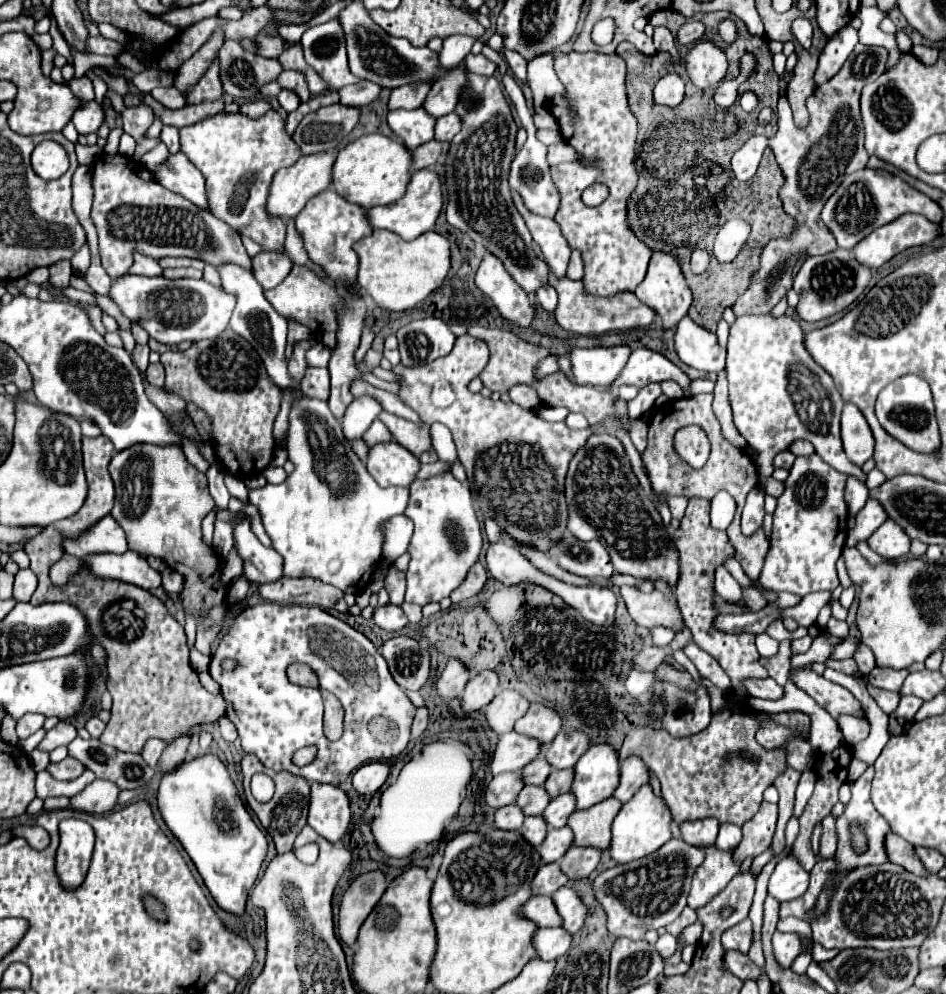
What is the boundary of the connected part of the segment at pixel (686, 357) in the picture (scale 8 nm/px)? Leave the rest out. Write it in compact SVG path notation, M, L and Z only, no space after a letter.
M684 317L676 327L676 353L694 369L718 373L726 363L726 349L718 343L716 333L698 327L690 317Z

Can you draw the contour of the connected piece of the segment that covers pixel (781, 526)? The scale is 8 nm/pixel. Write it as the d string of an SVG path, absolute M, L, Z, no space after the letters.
M812 453L808 457L796 457L790 469L790 477L784 485L786 489L782 497L778 497L778 507L774 511L772 547L766 555L758 581L768 591L790 591L802 597L806 595L800 605L782 611L781 620L794 617L798 625L810 627L816 623L818 611L832 599L832 593L808 593L834 591L840 585L836 575L836 561L842 553L848 533L848 509L844 503L846 475L828 467L816 453Z

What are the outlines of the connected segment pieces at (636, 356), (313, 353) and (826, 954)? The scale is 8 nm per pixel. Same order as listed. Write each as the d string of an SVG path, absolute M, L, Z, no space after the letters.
M636 349L630 353L630 359L614 385L610 389L616 389L620 385L636 385L644 387L650 383L662 383L662 381L676 381L684 393L688 393L690 387L690 377L678 369L672 361L668 361L664 355L654 353L650 349Z
M314 341L312 349L306 353L306 361L312 367L326 367L330 359L330 347L324 345L322 341Z
M814 943L814 947L812 947L812 957L814 957L818 963L830 961L830 959L834 959L838 953L840 953L840 949L824 949L820 943Z

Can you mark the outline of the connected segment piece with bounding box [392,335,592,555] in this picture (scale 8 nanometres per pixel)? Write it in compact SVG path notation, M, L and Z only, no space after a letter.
M464 335L456 339L456 345L450 355L432 361L430 365L422 365L418 369L406 369L402 365L392 367L392 371L400 377L400 399L410 405L424 423L442 423L446 425L452 435L454 443L458 449L458 459L466 469L468 475L468 485L474 485L472 499L474 507L484 513L486 517L492 517L504 533L508 533L514 541L522 545L534 545L542 553L548 555L548 549L554 541L560 541L562 535L566 533L566 517L568 517L568 507L564 499L564 479L566 479L566 469L570 465L570 457L586 445L588 437L592 435L592 429L582 429L574 431L566 423L548 423L542 417L538 417L536 411L532 409L522 409L520 405L508 401L492 401L484 399L482 395L470 393L468 383L480 375L482 371L482 355L488 355L488 349L474 349L476 337Z

